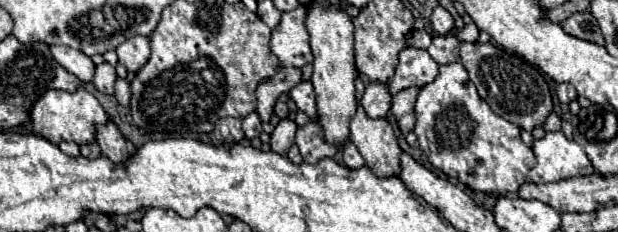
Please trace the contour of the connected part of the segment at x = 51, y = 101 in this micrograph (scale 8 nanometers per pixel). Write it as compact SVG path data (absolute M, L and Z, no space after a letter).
M78 88L74 94L64 92L64 90L48 90L32 106L30 118L32 120L24 126L26 130L30 130L38 136L44 136L52 144L66 140L66 142L76 142L78 146L82 146L86 142L94 142L96 140L96 126L108 122L108 116L106 116L104 108L100 106L100 102L90 92L86 92L82 88Z

